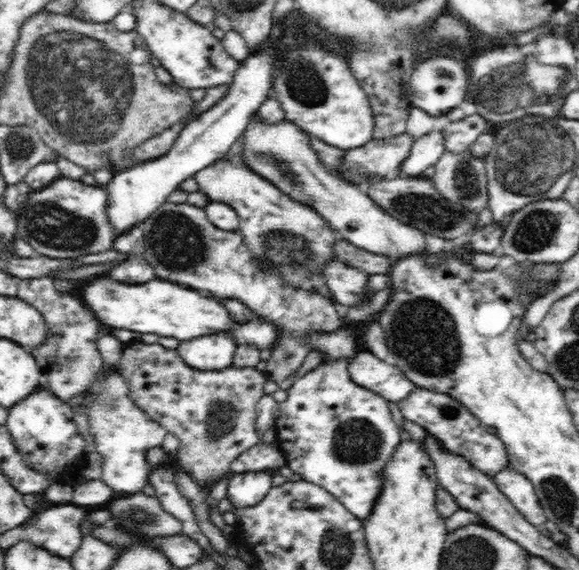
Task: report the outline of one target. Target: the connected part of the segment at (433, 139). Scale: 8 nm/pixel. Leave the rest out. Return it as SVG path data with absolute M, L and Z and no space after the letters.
M443 120L438 123L438 125L433 128L426 136L415 139L409 155L405 158L405 161L402 161L402 164L399 167L400 171L402 171L403 177L405 175L408 175L409 178L423 176L423 171L425 171L427 167L431 167L431 165L435 166L437 159L439 159L440 155L445 149L444 137L440 126L440 124L443 122L445 121Z

